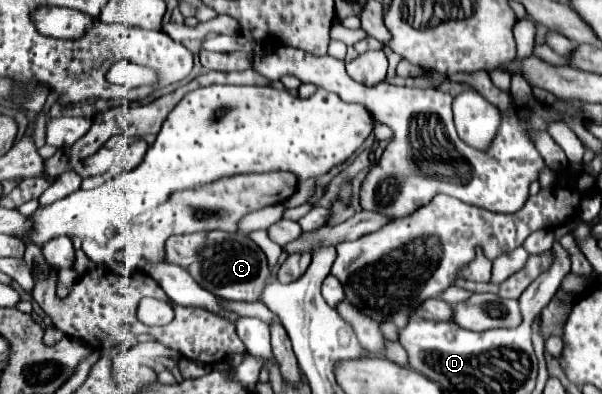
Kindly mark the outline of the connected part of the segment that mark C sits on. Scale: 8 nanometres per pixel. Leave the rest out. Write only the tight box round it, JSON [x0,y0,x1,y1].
[165,234,269,300]

